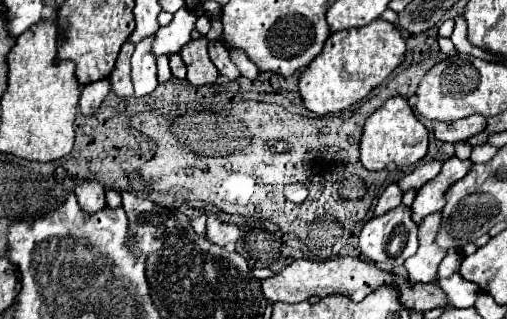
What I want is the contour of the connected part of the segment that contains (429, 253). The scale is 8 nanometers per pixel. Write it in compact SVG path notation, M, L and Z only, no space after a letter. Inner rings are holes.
M433 213L427 215L419 227L419 251L405 261L407 279L411 279L411 285L437 281L437 267L441 259L447 255L447 251L435 243L435 235L439 233L439 223L441 223L441 213Z

